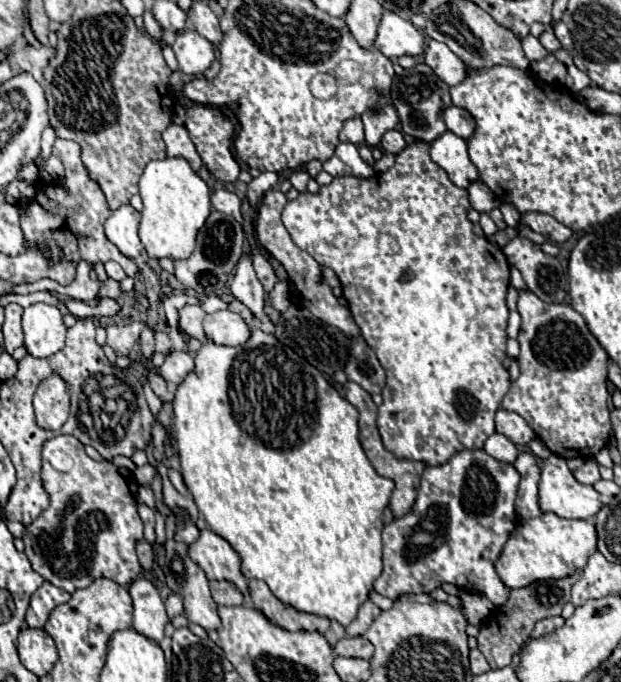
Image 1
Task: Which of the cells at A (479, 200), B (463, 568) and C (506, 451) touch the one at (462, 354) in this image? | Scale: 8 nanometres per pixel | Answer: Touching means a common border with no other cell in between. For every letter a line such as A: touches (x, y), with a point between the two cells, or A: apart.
A: touches (468, 198)
B: touches (452, 456)
C: touches (487, 439)

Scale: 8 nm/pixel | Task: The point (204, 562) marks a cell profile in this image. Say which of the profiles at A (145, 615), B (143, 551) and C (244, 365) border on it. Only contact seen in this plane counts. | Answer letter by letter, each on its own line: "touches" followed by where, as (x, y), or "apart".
A: apart
B: apart
C: touches (231, 548)

